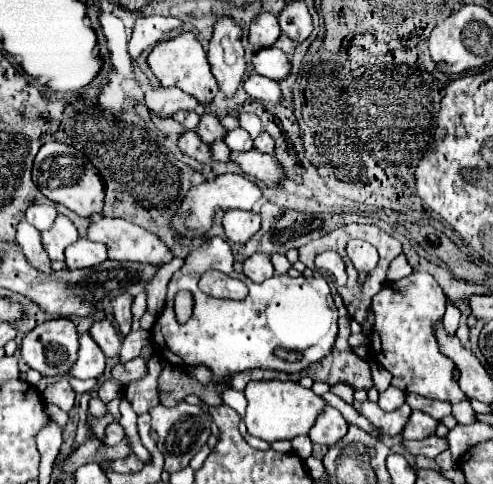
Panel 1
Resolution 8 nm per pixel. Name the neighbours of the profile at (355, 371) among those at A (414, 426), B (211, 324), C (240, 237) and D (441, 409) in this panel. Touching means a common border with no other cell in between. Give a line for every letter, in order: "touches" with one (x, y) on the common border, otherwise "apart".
A: apart
B: touches (335, 336)
C: apart
D: apart

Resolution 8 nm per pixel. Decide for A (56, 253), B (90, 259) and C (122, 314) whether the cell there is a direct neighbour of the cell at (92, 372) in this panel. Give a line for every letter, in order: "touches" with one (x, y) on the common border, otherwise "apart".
A: apart
B: apart
C: apart

